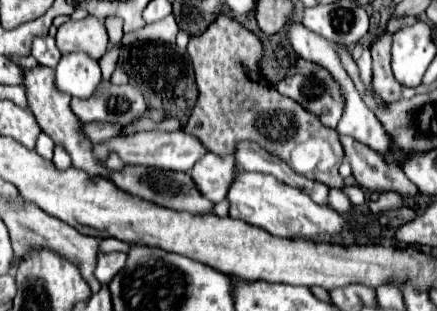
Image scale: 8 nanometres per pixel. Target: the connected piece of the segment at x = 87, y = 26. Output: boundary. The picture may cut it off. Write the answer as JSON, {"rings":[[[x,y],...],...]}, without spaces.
{"rings":[[[87,16],[85,20],[69,20],[57,30],[57,48],[61,54],[85,52],[99,60],[107,52],[109,40],[101,20]]]}

